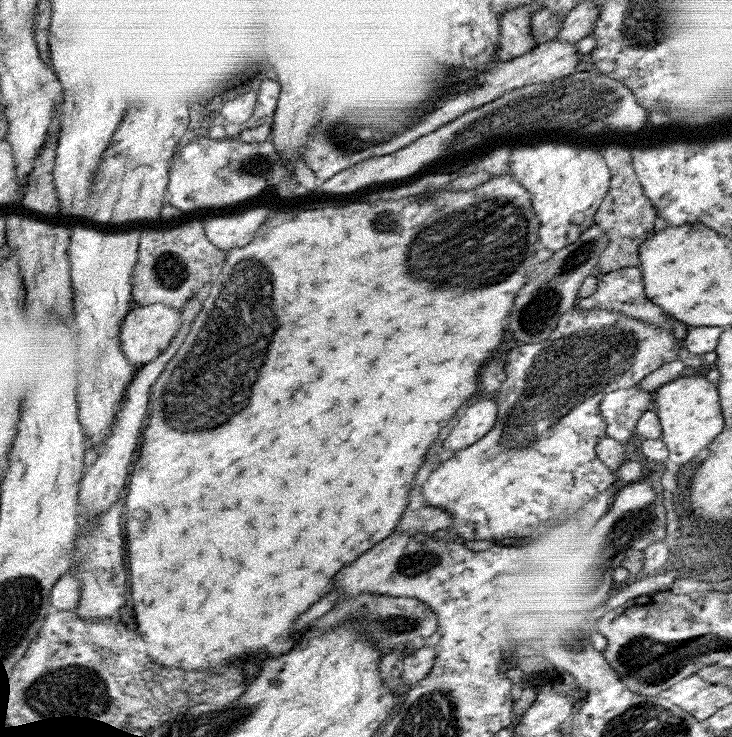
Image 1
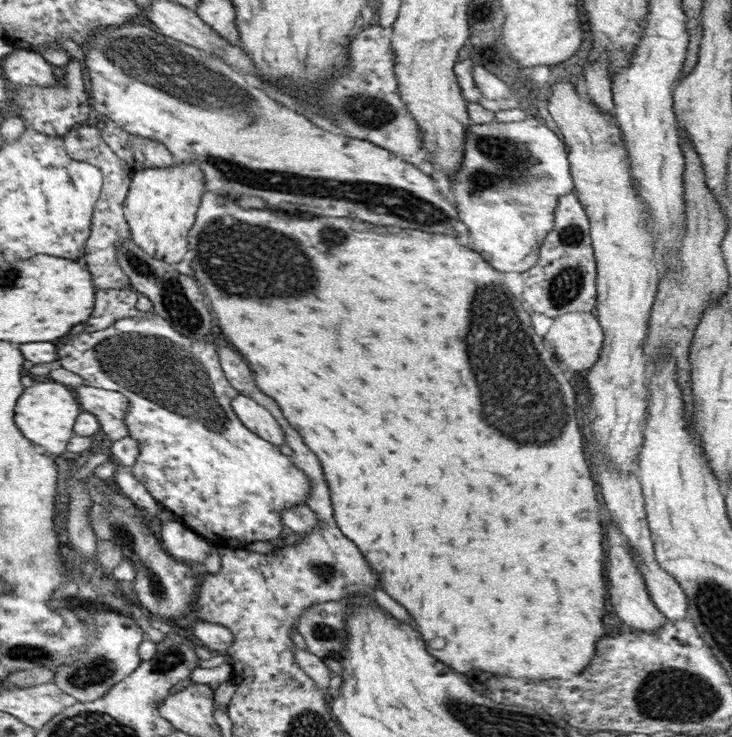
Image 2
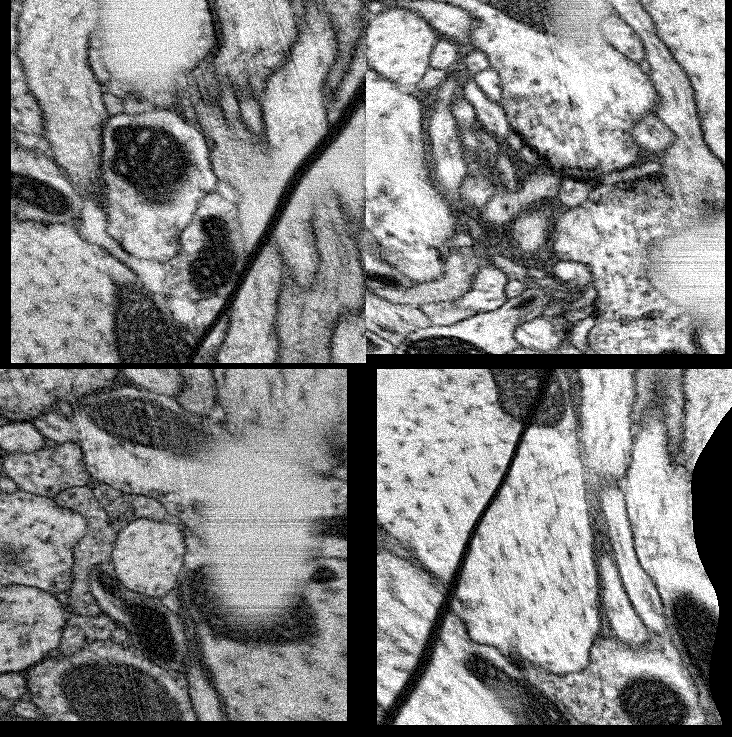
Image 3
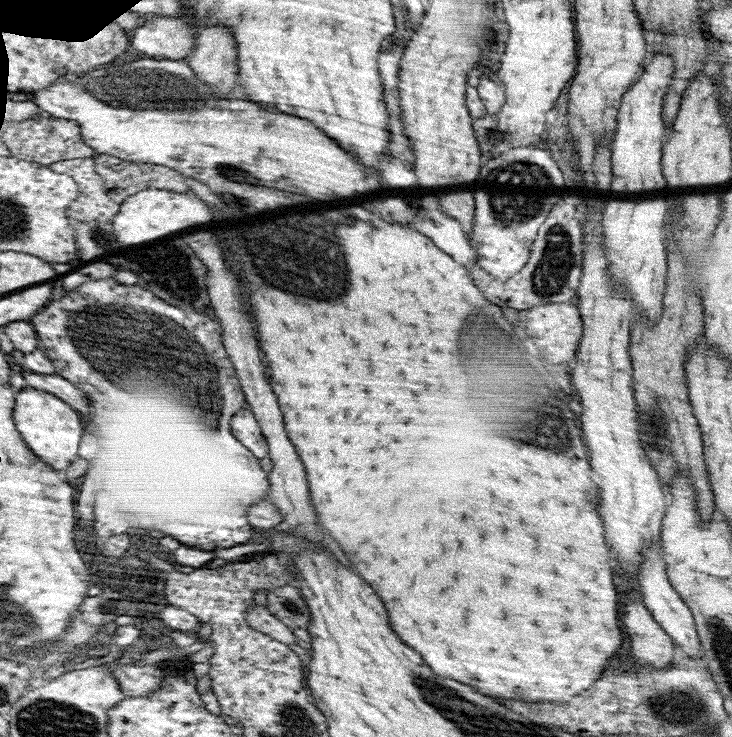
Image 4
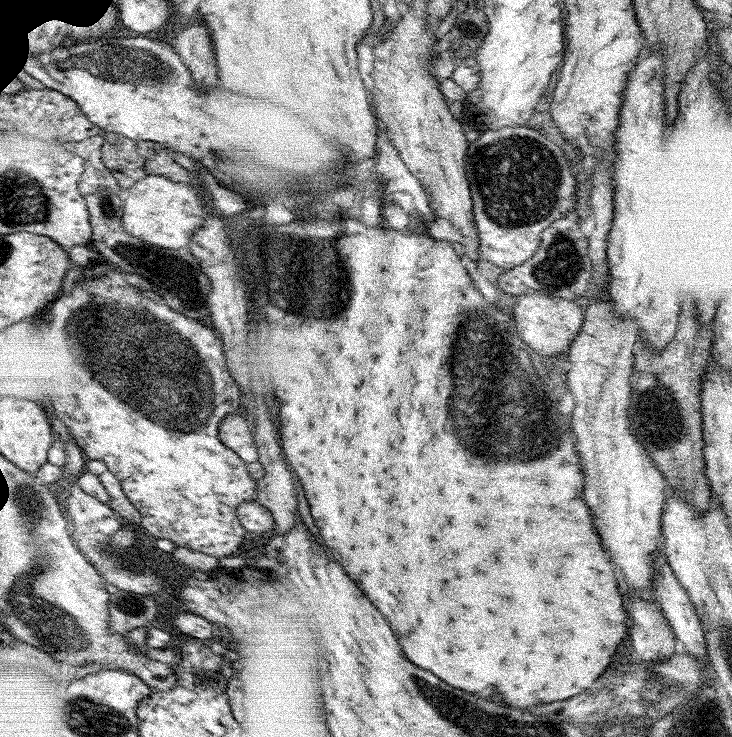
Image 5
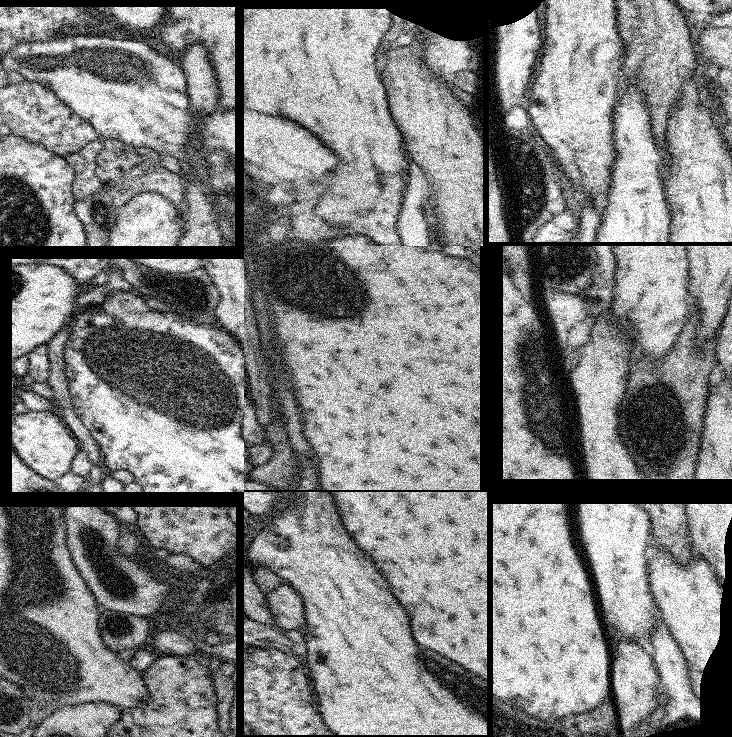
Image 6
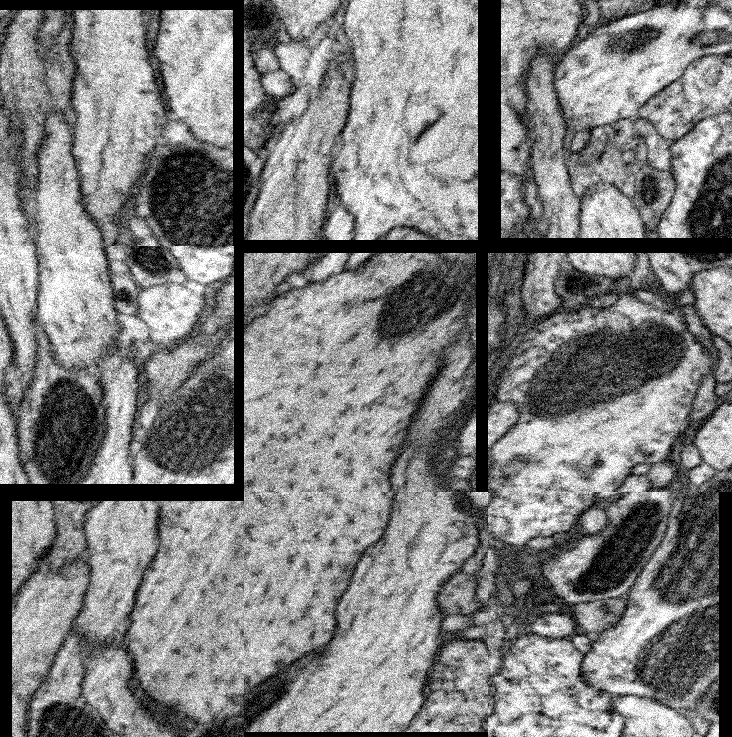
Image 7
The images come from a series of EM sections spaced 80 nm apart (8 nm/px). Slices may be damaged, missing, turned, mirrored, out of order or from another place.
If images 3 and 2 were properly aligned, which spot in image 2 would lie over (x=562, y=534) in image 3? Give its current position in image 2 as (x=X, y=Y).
(x=564, y=558)

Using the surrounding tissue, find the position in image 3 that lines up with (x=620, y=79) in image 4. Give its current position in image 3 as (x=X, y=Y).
(x=266, y=67)

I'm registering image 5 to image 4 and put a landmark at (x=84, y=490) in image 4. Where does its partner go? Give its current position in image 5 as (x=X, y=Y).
(x=61, y=491)

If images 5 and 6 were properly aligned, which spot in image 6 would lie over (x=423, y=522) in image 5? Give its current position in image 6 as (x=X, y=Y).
(x=470, y=507)

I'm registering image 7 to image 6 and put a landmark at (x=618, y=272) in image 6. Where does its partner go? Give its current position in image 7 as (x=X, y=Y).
(x=100, y=261)

